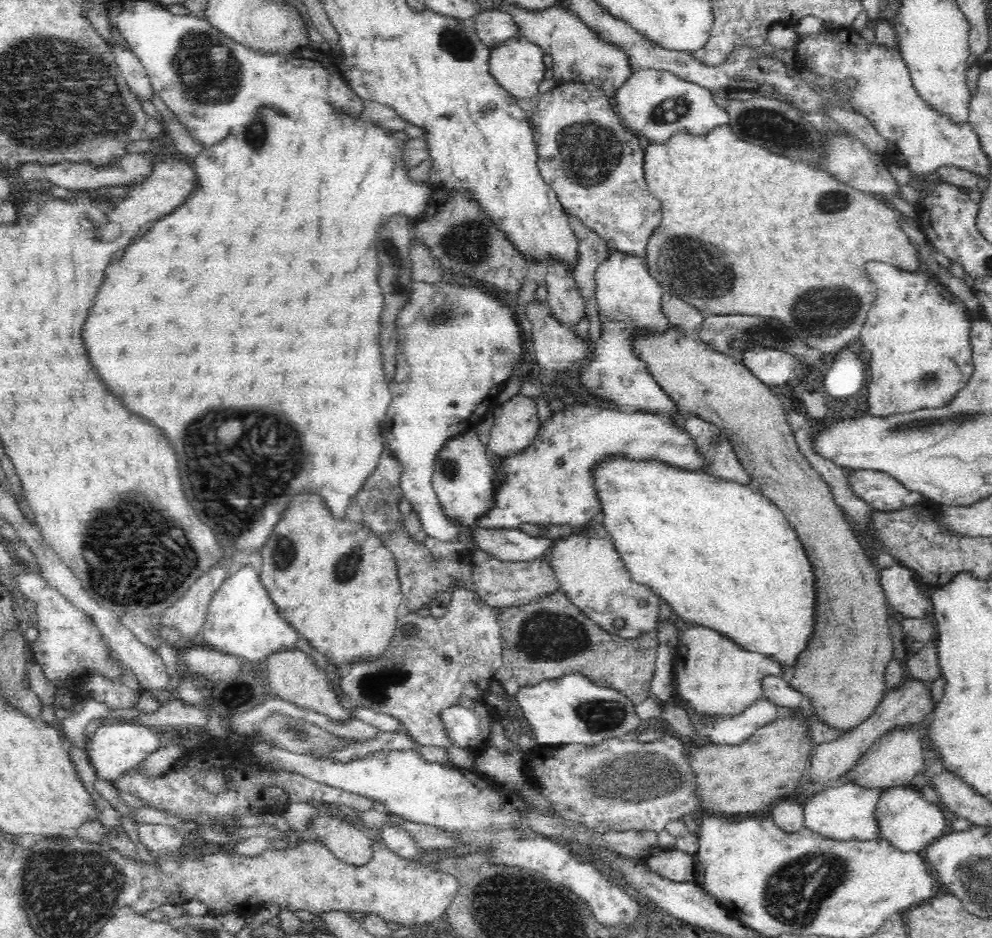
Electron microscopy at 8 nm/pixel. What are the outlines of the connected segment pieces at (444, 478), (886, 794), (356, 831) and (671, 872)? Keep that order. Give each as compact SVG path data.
M473 429L460 436L454 436L446 442L446 446L438 452L434 462L432 476L433 487L438 495L442 510L464 530L472 528L478 520L494 508L494 494L497 488L499 472L490 464L489 452L479 435Z
M899 786L885 789L877 805L877 820L882 836L902 852L922 853L929 844L938 840L946 828L946 818L937 802L930 802L918 788Z
M328 816L312 820L309 829L314 832L314 840L326 845L342 862L352 865L370 862L375 835L343 819Z
M662 848L646 859L652 872L662 878L676 882L692 882L695 880L696 855L688 854L676 848Z

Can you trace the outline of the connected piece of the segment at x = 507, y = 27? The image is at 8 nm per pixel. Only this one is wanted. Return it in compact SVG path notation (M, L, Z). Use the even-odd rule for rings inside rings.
M483 9L472 21L477 38L492 49L509 38L520 36L513 16L502 11Z

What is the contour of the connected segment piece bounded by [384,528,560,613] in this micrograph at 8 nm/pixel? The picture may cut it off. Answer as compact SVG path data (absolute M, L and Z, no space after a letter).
M397 528L391 538L384 541L384 545L396 559L403 600L413 612L424 613L429 602L440 591L452 593L456 589L468 589L476 593L486 605L499 611L504 607L518 607L534 602L560 589L558 577L547 557L520 562L502 561L480 548L474 548L459 560L438 562L424 541L410 538L409 532L401 528Z

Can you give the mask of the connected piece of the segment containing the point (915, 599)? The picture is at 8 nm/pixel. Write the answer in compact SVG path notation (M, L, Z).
M898 562L879 571L887 604L904 617L928 618L933 614L933 601L920 594L913 574L912 569Z

